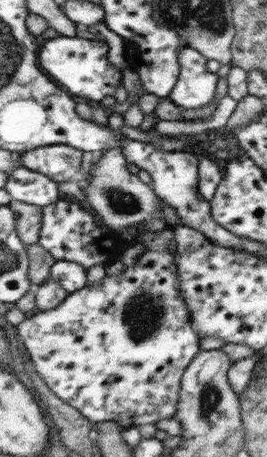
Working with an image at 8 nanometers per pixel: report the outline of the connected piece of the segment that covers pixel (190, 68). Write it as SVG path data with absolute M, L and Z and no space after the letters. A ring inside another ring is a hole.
M190 46L181 49L180 61L181 74L169 100L185 110L205 108L215 100L217 74L207 70L208 59Z

